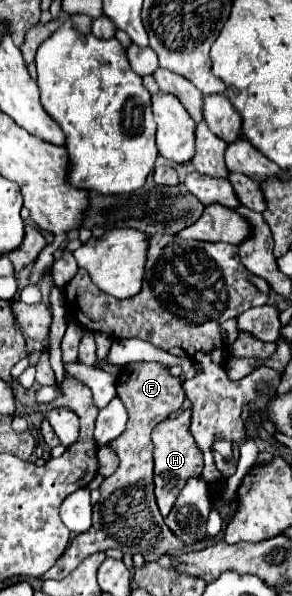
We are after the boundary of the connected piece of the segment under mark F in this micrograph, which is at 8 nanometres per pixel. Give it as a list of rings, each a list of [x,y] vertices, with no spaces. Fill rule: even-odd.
[[[143,361],[129,363],[123,367],[119,379],[121,381],[121,401],[129,413],[129,421],[125,431],[107,443],[111,451],[119,457],[119,467],[113,475],[105,477],[101,483],[101,497],[97,505],[93,505],[93,525],[89,531],[79,533],[71,539],[71,545],[57,559],[57,563],[43,575],[43,579],[63,579],[73,569],[81,565],[93,553],[107,549],[121,549],[123,553],[141,553],[141,555],[177,555],[183,549],[183,543],[173,535],[173,531],[165,525],[159,507],[153,495],[153,443],[151,431],[157,423],[167,419],[171,413],[181,409],[185,401],[185,391],[181,387],[181,379],[173,377],[163,363]]]

